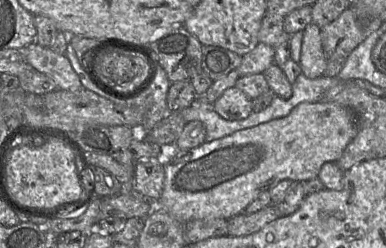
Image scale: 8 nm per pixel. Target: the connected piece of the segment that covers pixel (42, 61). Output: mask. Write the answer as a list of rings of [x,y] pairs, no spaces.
[[[35,41],[25,47],[24,58],[28,64],[50,77],[56,83],[57,89],[77,91],[83,88],[65,54],[58,54],[50,47],[43,47]]]

